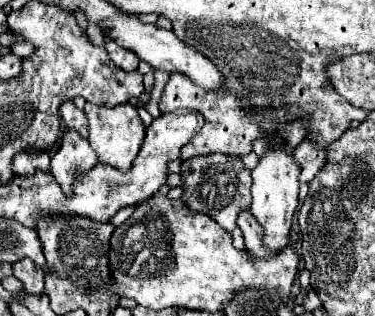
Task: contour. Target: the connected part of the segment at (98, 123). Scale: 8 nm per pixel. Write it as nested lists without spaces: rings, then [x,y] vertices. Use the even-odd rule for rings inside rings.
[[[87,103],[83,109],[87,117],[87,127],[89,127],[89,143],[97,151],[99,161],[105,161],[113,167],[119,167],[119,171],[127,171],[133,159],[137,157],[143,137],[145,137],[145,125],[141,123],[141,117],[137,109],[131,103],[121,103],[121,105],[93,105]]]

